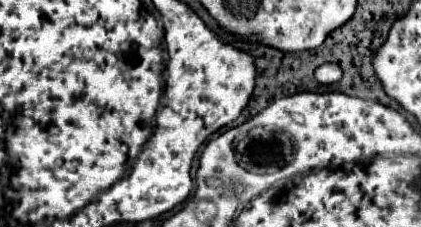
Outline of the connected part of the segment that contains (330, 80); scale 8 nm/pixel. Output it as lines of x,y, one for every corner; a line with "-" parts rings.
322,64
316,68
314,72
316,80
322,82
322,84
334,84
334,82
340,82
342,78
342,68
338,64

